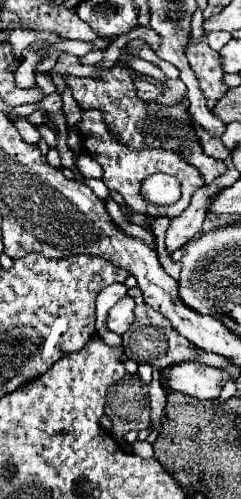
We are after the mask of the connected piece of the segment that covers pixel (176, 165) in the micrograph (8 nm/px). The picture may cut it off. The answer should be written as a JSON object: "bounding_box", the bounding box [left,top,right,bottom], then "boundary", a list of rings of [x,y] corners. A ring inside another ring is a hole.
{"bounding_box":[79,110,205,218],"boundary":[[[81,110],[81,122],[79,122],[79,138],[81,138],[81,148],[85,150],[85,154],[89,154],[95,162],[101,164],[103,168],[103,182],[109,190],[115,190],[123,196],[123,200],[127,202],[129,210],[133,214],[155,214],[155,216],[169,216],[175,218],[179,216],[191,202],[191,196],[195,194],[195,190],[199,190],[205,182],[201,172],[191,166],[183,154],[175,152],[175,150],[165,150],[165,148],[147,148],[147,150],[131,150],[127,144],[119,142],[113,132],[109,130],[109,126],[105,124],[105,114],[101,110]],[[155,172],[165,172],[171,176],[177,176],[181,182],[181,198],[171,204],[171,206],[151,206],[143,200],[143,196],[139,194],[139,182]]]}

